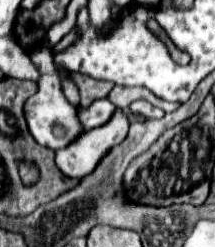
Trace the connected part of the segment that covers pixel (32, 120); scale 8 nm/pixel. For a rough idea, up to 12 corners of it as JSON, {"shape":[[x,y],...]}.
{"shape":[[53,49],[31,51],[39,91],[25,101],[39,145],[67,147],[83,127],[59,87]]}

